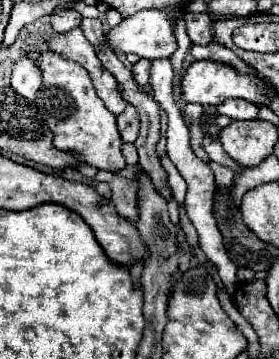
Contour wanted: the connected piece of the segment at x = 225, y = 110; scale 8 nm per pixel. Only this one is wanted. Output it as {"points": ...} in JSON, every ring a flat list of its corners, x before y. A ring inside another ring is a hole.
{"points":[[244,99,224,101,216,111,220,115,230,117,232,121,246,121,246,119,256,119,258,117,258,107,250,101,244,101]]}

